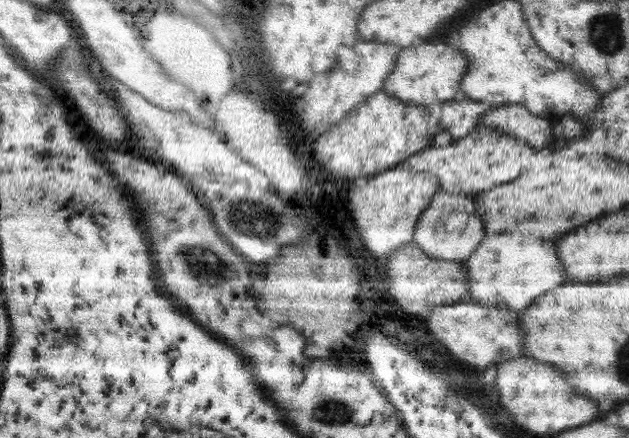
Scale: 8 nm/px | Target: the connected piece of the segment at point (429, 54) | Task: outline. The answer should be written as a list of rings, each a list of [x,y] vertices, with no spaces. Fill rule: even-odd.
[[[446,42],[430,44],[416,43],[412,47],[401,48],[397,54],[392,72],[384,79],[382,90],[405,105],[426,107],[434,101],[444,102],[460,96],[461,78],[467,69],[462,51],[448,46]]]

